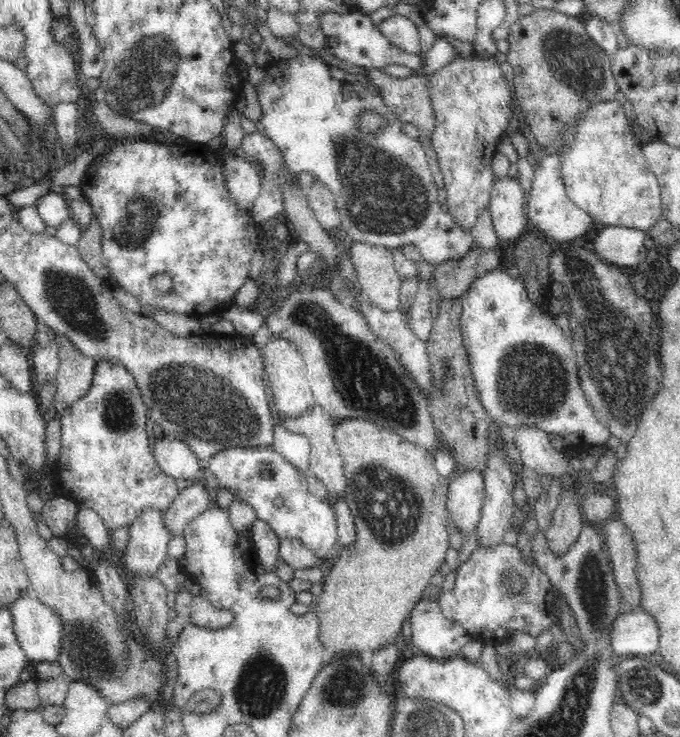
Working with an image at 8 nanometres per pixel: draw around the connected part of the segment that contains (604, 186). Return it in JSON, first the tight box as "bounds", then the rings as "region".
{"bounds":[562,100,663,232],"region":[[[606,100],[590,106],[580,115],[579,122],[574,124],[574,139],[563,154],[562,179],[568,199],[590,215],[593,222],[605,227],[622,226],[646,232],[656,226],[658,220],[663,219],[661,189],[656,175],[649,169],[642,145],[630,127],[631,123],[624,113],[624,107],[616,100]]]}

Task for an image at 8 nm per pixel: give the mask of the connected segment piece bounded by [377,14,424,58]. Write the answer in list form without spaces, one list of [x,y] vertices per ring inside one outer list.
[[[394,14],[386,17],[377,28],[394,46],[400,47],[408,54],[424,57],[417,26],[407,17]]]

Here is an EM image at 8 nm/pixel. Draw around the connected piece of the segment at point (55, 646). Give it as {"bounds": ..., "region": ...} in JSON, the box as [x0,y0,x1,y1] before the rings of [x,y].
{"bounds":[9,592,62,663],"region":[[[30,592],[22,594],[16,602],[9,605],[12,611],[12,622],[14,625],[14,633],[25,652],[25,656],[29,661],[34,663],[40,662],[57,662],[61,654],[62,634],[62,619],[58,617],[58,613],[54,609],[44,605]]]}

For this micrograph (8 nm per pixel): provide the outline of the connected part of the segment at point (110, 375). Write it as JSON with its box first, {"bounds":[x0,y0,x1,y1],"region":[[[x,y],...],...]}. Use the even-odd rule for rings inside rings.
{"bounds":[56,361,179,531],"region":[[[96,361],[88,392],[57,417],[61,424],[62,448],[56,463],[56,478],[61,492],[79,500],[83,509],[96,512],[108,531],[130,526],[144,509],[155,508],[165,513],[172,506],[179,492],[176,481],[162,472],[153,458],[146,433],[148,407],[142,401],[134,375],[120,365],[120,361]]]}

